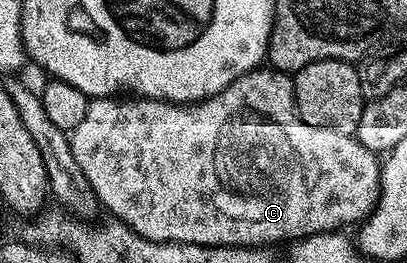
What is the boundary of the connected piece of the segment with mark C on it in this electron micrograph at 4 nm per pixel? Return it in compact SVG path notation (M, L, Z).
M255 69L249 71L247 75L242 75L236 81L229 83L220 93L216 93L207 99L202 99L199 103L191 103L189 105L184 103L166 103L162 99L143 99L141 97L94 97L90 99L88 113L84 113L84 121L80 121L80 125L76 125L76 129L69 132L69 136L72 157L76 161L76 165L80 165L80 169L84 169L84 177L88 177L88 185L92 185L99 204L105 210L107 207L110 210L109 214L113 218L128 224L137 235L143 235L144 238L151 239L157 243L191 243L192 245L204 245L205 247L264 247L275 245L274 243L280 242L281 239L297 241L308 235L318 235L322 231L338 231L342 229L345 223L354 223L353 225L361 224L373 212L375 205L378 204L378 194L382 191L382 169L379 156L358 142L354 135L342 135L339 131L324 129L316 125L308 125L303 119L298 118L298 110L294 104L293 78L289 74L273 69Z

